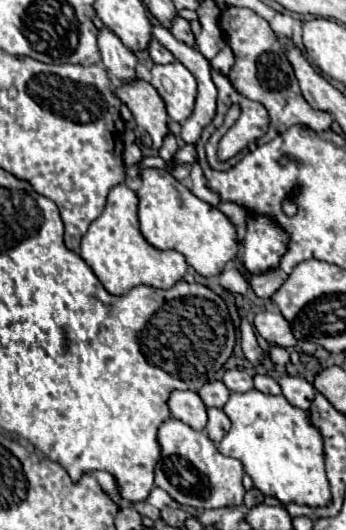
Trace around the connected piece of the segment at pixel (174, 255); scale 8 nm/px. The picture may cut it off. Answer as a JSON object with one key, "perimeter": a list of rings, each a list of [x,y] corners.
{"perimeter":[[[118,184],[108,194],[108,204],[104,212],[90,224],[88,232],[82,238],[80,256],[98,276],[102,286],[114,294],[122,296],[128,294],[134,286],[146,284],[152,288],[168,290],[178,280],[184,278],[188,264],[180,252],[174,250],[158,250],[150,246],[138,228],[138,196],[126,184]]]}

